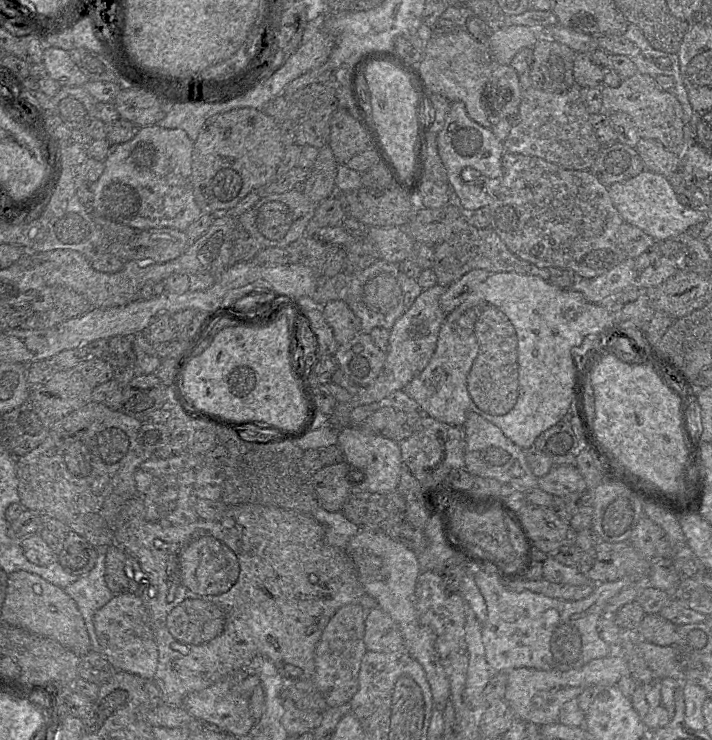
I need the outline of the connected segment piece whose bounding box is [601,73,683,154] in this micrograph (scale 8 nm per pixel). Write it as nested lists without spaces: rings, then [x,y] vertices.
[[[641,73],[625,78],[619,86],[603,86],[602,109],[606,113],[623,112],[630,116],[640,138],[659,141],[674,154],[683,152],[683,109],[672,91],[661,89],[655,78]]]

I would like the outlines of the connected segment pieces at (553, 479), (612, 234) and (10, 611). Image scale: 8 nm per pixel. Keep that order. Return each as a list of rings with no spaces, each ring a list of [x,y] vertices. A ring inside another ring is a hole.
[[[576,464],[554,465],[545,476],[538,477],[538,486],[553,496],[588,489],[586,480]]]
[[[504,151],[502,156],[502,179],[493,200],[488,207],[490,214],[490,228],[497,233],[506,247],[513,254],[537,267],[562,268],[570,271],[577,279],[592,279],[607,273],[626,258],[630,258],[626,256],[618,243],[618,230],[623,223],[623,220],[612,205],[608,194],[608,187],[601,184],[589,171],[568,170],[538,157]]]
[[[28,571],[9,574],[1,618],[11,626],[52,638],[79,656],[84,656],[92,650],[85,622],[75,601],[64,588],[46,581],[37,574]]]

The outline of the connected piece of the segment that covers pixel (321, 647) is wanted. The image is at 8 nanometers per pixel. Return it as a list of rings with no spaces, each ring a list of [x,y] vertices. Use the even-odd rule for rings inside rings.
[[[360,603],[339,608],[325,627],[315,649],[315,672],[312,682],[329,708],[347,704],[359,687],[361,661],[367,649],[364,642],[366,610]]]

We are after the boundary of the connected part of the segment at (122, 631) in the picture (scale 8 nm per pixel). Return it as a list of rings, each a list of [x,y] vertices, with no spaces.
[[[137,592],[115,594],[93,617],[100,644],[100,655],[117,671],[124,671],[153,681],[158,665],[158,650],[148,613]]]

